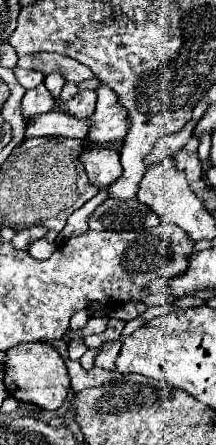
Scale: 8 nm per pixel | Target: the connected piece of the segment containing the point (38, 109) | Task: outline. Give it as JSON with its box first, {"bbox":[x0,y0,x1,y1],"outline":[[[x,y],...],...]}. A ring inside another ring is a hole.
{"bbox":[22,84,56,116],"outline":[[[44,84],[26,90],[24,98],[22,98],[22,114],[24,116],[36,116],[36,114],[44,114],[50,112],[54,108],[56,100],[52,98],[52,94],[48,92],[48,88]]]}

